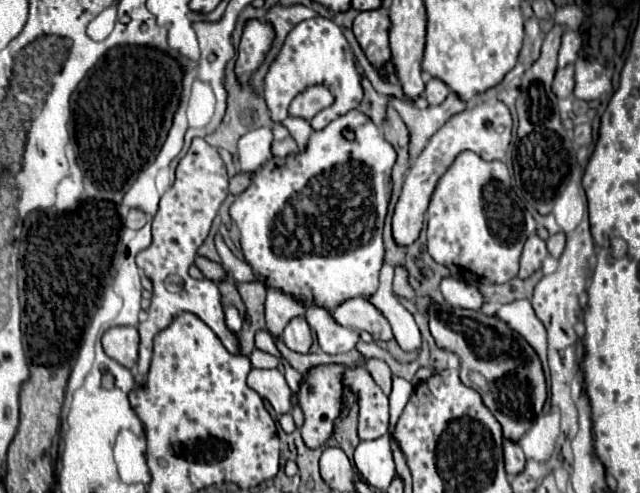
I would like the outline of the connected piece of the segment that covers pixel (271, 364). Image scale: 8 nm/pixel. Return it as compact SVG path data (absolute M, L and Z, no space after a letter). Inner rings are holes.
M253 351L249 361L253 367L259 367L259 369L275 369L277 367L277 359L269 353L263 353L263 351Z

